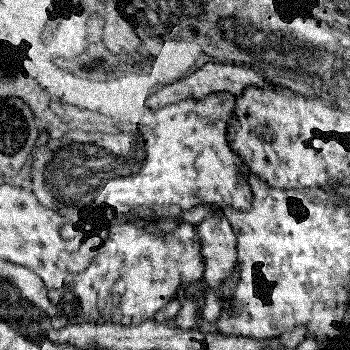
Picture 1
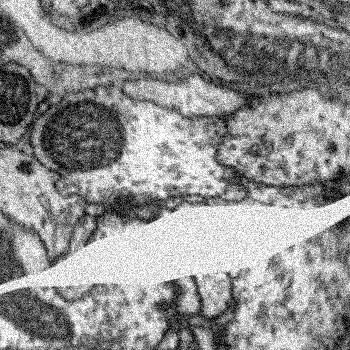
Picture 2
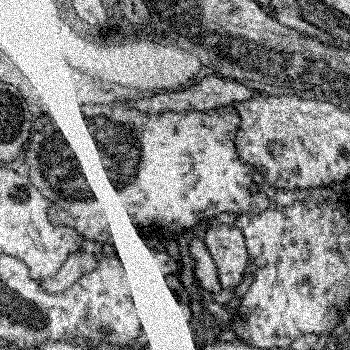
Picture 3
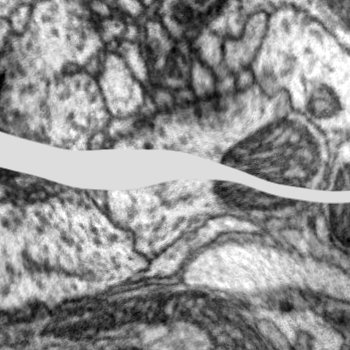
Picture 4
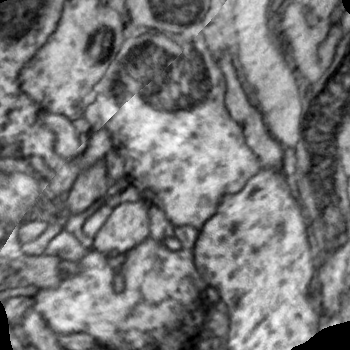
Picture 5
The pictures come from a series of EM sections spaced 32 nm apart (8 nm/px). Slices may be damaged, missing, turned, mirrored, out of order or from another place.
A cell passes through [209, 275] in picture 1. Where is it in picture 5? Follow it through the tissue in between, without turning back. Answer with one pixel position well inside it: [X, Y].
[128, 225]

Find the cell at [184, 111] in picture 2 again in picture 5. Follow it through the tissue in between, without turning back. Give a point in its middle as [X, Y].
[239, 109]

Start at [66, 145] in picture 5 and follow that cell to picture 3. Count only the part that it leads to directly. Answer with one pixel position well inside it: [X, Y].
[70, 272]

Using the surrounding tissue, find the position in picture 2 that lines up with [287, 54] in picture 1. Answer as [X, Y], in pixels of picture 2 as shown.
[273, 58]

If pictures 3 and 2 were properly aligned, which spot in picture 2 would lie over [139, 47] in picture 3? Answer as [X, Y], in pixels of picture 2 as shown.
[123, 22]

